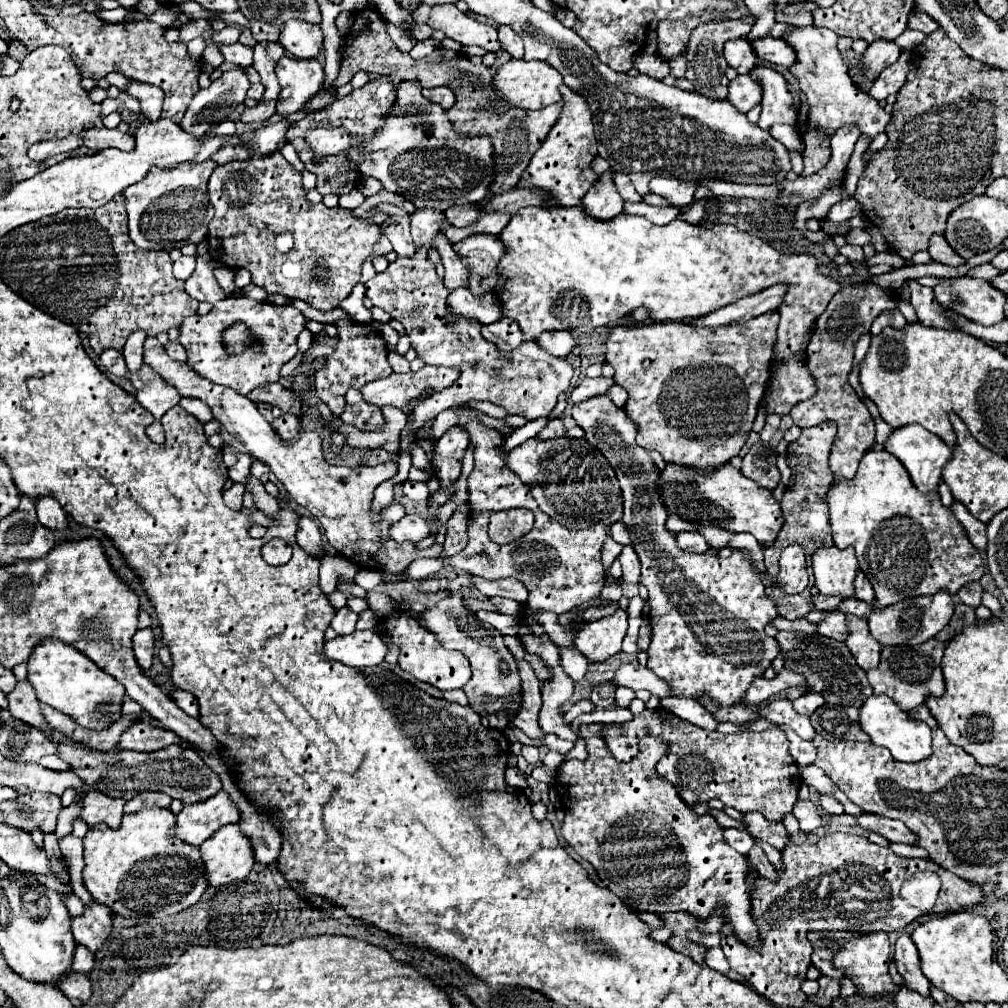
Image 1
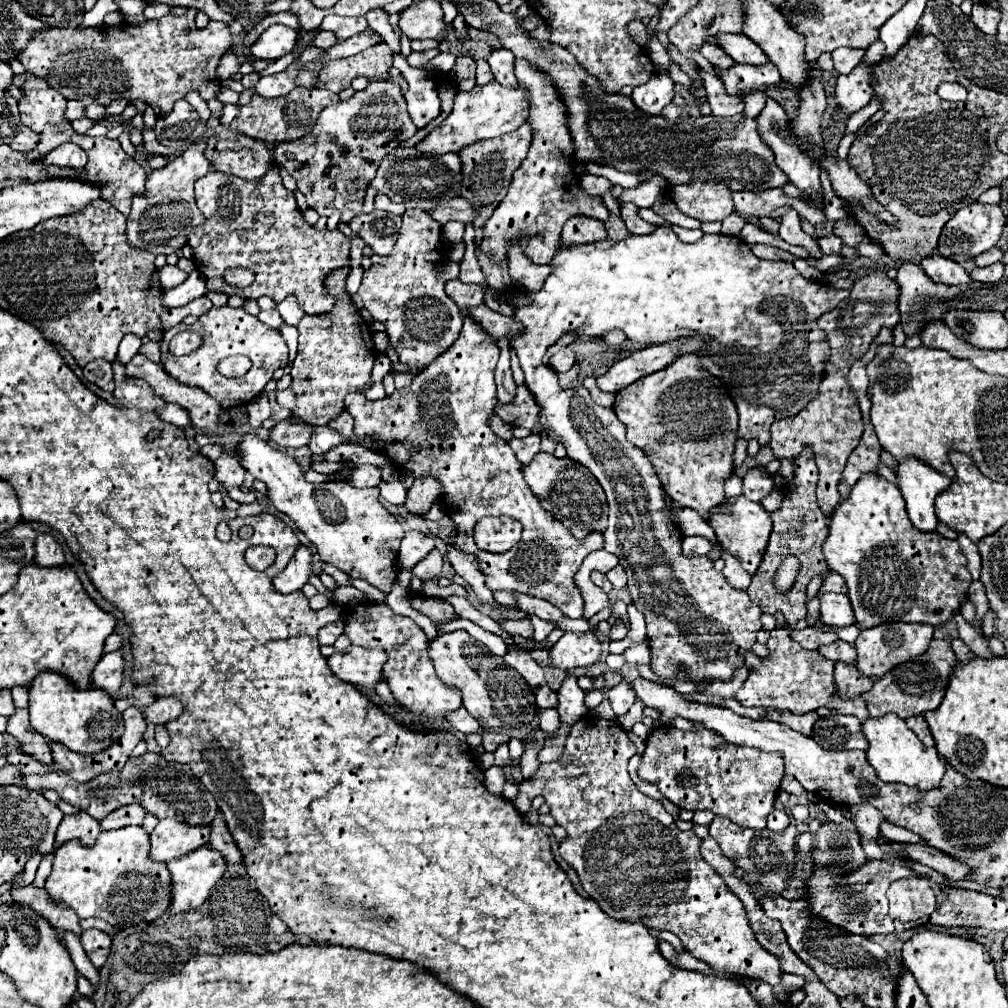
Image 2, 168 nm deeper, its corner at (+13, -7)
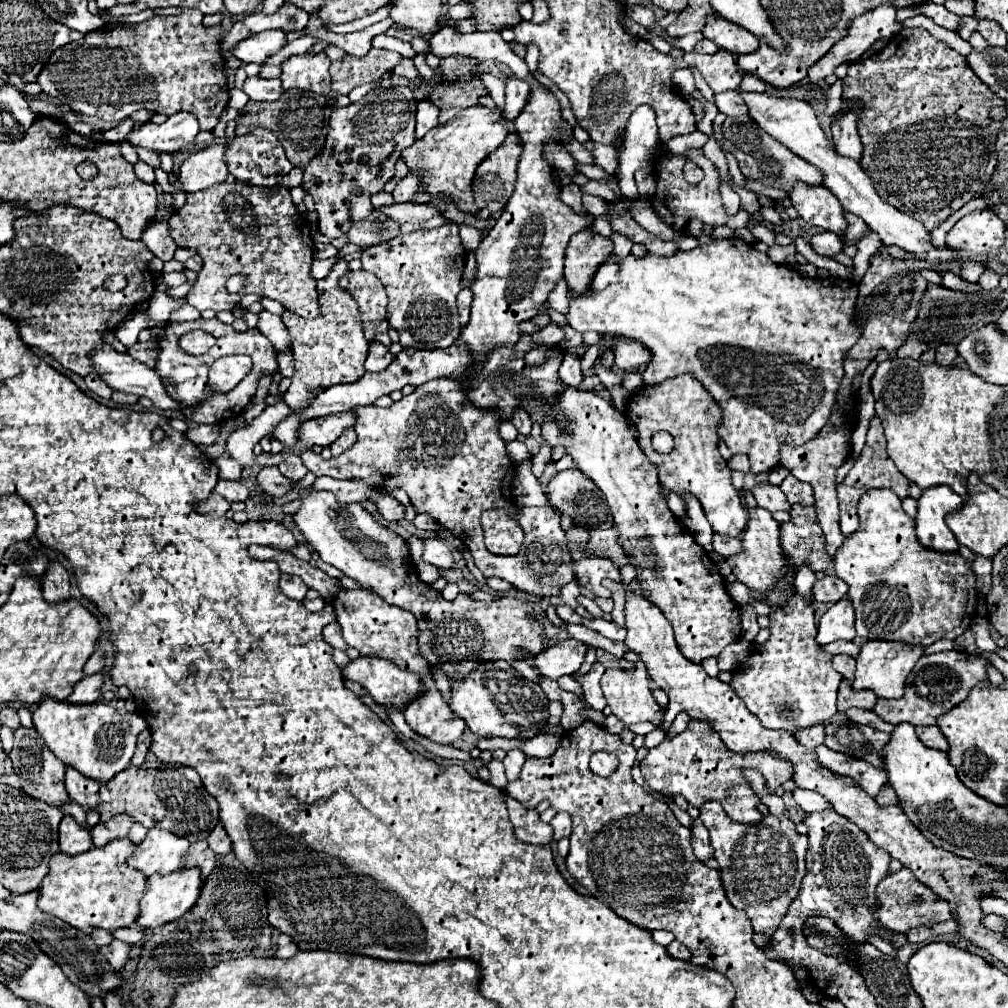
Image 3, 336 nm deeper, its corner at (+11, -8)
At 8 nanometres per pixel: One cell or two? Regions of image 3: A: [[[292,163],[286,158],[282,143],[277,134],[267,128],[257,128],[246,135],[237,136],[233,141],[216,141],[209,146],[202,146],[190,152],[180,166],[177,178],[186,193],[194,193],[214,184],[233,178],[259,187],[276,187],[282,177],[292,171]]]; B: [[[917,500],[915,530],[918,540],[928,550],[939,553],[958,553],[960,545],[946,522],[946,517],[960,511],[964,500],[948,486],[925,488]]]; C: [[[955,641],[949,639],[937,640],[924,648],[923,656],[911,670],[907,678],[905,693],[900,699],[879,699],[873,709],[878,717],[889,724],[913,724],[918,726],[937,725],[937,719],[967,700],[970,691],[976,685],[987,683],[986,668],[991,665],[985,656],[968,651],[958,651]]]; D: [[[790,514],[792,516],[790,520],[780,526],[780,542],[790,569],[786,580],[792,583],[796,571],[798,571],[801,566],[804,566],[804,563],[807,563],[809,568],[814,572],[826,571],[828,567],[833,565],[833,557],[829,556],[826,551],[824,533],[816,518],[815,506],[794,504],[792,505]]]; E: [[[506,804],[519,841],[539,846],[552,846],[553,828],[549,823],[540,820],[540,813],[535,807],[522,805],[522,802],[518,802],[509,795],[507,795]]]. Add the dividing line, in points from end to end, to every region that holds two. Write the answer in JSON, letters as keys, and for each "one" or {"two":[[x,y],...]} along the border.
{"A":{"two":[[227,143],[224,157],[230,177]]},"B":"one","C":{"two":[[957,651],[949,649],[923,655]]},"D":"one","E":"one"}

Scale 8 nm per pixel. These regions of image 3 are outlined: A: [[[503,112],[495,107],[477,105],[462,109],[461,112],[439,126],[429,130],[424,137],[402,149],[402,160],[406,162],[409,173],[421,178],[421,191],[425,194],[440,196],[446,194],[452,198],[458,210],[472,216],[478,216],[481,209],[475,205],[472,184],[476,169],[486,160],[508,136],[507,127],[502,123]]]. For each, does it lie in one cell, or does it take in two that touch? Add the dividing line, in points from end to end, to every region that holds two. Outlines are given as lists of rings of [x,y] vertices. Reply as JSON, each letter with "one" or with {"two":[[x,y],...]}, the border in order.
{"A":"one"}

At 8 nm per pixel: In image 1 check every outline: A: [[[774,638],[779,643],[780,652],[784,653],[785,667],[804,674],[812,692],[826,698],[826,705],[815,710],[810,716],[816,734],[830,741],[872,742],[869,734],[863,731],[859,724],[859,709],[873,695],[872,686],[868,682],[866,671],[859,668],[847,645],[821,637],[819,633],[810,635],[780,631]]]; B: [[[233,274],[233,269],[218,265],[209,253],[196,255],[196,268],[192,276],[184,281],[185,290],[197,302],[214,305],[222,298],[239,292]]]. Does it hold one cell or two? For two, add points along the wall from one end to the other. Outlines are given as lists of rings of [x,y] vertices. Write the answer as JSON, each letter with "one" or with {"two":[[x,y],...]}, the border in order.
{"A":{"two":[[826,705],[853,706],[858,709]]},"B":{"two":[[217,264],[213,268],[213,275],[226,295]]}}

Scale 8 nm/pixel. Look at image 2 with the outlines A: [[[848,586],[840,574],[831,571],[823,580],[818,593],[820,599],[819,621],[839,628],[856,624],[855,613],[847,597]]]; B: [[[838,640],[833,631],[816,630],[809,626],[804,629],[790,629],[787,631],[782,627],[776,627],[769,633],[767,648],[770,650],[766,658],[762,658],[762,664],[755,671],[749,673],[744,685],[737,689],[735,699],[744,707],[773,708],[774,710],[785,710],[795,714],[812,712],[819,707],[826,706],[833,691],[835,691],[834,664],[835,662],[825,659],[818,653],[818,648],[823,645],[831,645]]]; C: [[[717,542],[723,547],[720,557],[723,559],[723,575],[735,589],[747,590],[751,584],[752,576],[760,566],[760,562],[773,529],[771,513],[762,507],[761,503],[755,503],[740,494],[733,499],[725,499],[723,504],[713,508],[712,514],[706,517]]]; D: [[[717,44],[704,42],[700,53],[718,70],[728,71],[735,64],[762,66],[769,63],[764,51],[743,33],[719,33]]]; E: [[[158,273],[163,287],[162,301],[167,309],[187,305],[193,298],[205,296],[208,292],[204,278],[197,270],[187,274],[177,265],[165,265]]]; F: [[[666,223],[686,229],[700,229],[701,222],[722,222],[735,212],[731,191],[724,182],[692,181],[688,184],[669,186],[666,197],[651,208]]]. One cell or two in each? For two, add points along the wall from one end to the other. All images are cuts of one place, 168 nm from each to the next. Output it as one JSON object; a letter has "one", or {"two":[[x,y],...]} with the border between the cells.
{"A":{"two":[[819,593],[833,591],[846,594]]},"B":{"two":[[790,631],[790,637],[803,648],[817,650]]},"C":{"two":[[723,550],[728,550],[734,554],[752,575]]},"D":{"two":[[716,44],[726,53],[735,63]]},"E":{"two":[[188,274],[176,286],[163,290]]},"F":{"two":[[666,197],[685,214],[693,216],[700,222]]}}

